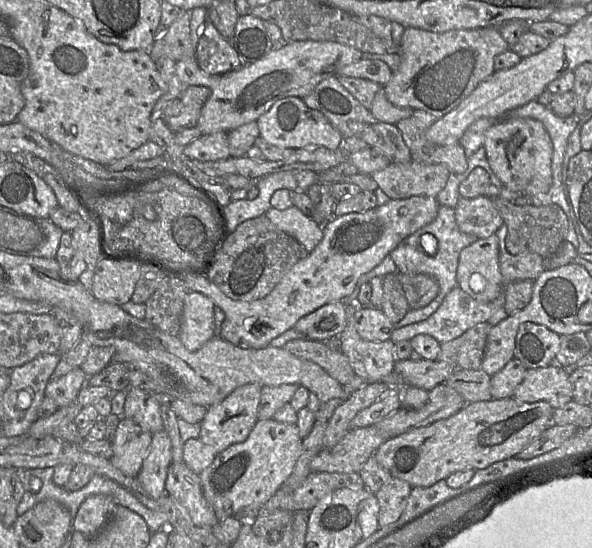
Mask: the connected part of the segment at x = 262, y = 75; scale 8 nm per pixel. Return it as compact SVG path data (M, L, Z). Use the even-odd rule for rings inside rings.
M294 41L277 43L264 57L243 64L237 70L224 74L207 74L202 71L196 57L182 58L175 63L177 83L182 87L206 86L211 94L203 105L197 127L202 135L229 132L243 124L257 121L279 99L288 96L304 98L315 86L331 76L338 76L339 70L362 58L363 52L334 41Z

